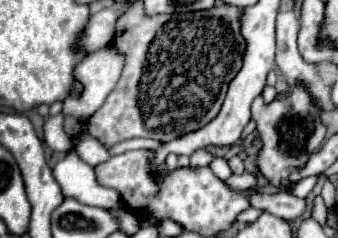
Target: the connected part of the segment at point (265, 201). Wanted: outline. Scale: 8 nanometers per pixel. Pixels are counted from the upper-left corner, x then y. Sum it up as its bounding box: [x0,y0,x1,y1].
[245,188,307,220]

